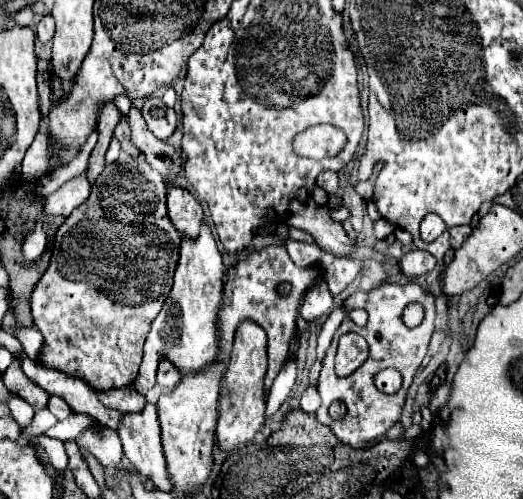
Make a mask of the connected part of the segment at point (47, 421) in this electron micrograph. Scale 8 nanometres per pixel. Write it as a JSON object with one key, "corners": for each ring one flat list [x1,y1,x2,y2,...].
{"corners":[[39,409,39,411,35,411,31,425,25,427,25,429,21,429,21,437,19,437,17,443,19,443,21,447,29,447,29,445,31,445,31,437,41,435,41,433,47,431,49,427,53,427,55,423,57,423,55,415,47,413,47,409]]}

